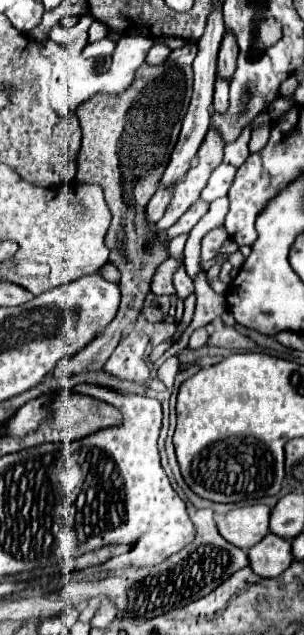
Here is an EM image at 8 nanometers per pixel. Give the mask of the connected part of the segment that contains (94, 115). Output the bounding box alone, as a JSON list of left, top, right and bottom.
[53,63,193,375]

